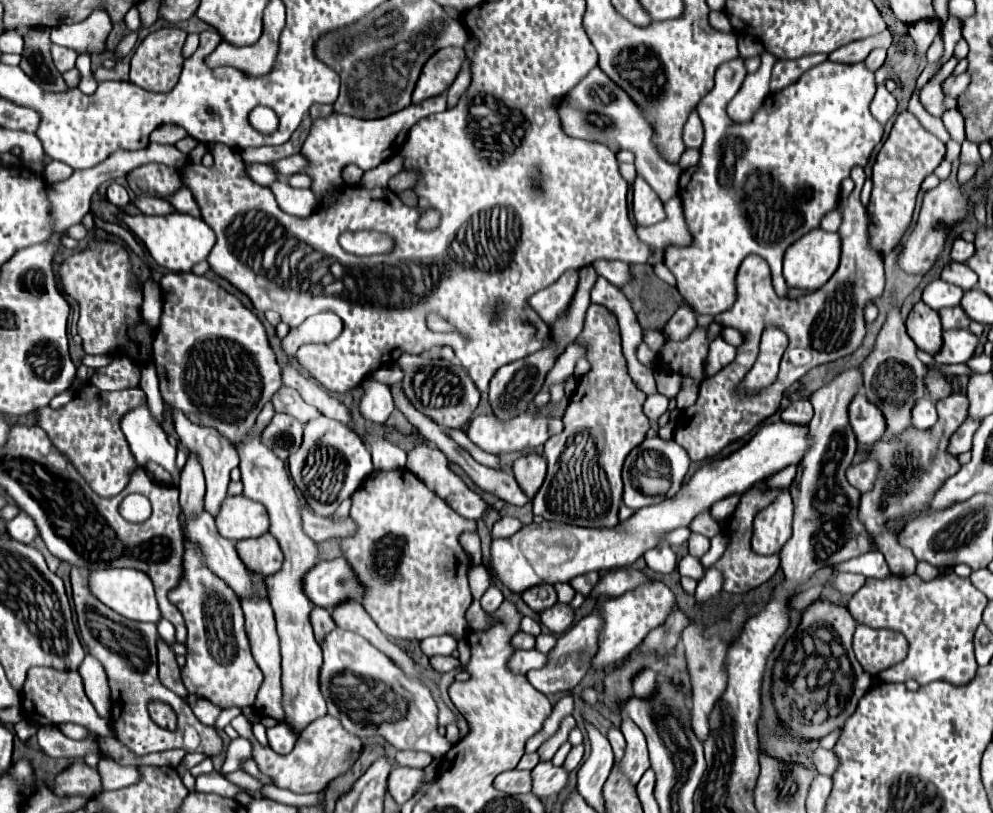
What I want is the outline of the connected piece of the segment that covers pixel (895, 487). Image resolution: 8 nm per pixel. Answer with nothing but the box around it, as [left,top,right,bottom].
[858,393,969,575]

